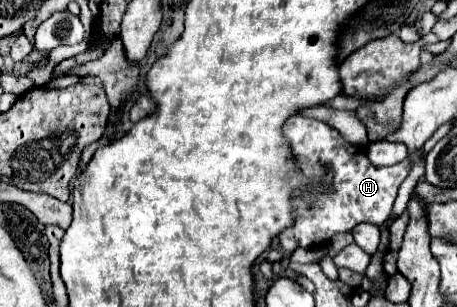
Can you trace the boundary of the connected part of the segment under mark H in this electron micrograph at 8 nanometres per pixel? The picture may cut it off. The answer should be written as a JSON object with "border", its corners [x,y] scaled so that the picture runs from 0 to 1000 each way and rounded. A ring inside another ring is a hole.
{"border":[[[663,375],[637,381],[624,401],[619,433],[637,459],[646,518],[654,518],[654,537],[663,544],[667,570],[676,570],[689,590],[711,557],[711,531],[724,537],[724,557],[733,570],[733,622],[716,622],[716,635],[694,635],[694,655],[685,668],[676,668],[672,655],[646,661],[650,720],[641,739],[611,765],[611,798],[619,818],[646,818],[650,805],[689,805],[716,792],[716,779],[724,779],[733,759],[768,752],[786,726],[834,733],[851,713],[873,603],[899,557],[895,511],[856,544],[821,544],[807,531],[799,485],[755,459],[742,440],[742,427],[724,420],[720,407]]]}

